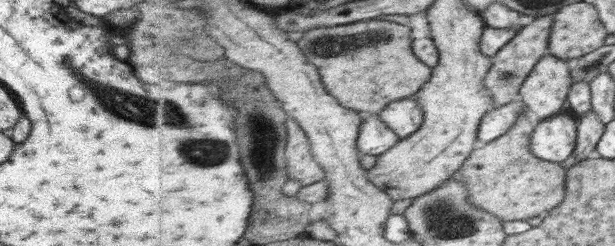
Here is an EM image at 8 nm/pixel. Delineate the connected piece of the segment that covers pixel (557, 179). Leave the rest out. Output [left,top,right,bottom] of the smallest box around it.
[460,111,568,222]

